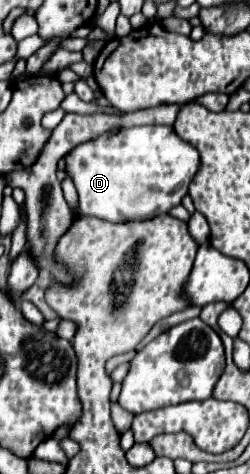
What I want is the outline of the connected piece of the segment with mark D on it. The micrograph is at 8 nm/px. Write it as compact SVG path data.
M172 126L108 130L66 154L66 170L78 190L78 206L72 208L72 218L94 216L118 224L166 214L188 192L198 162L198 152L178 138Z

